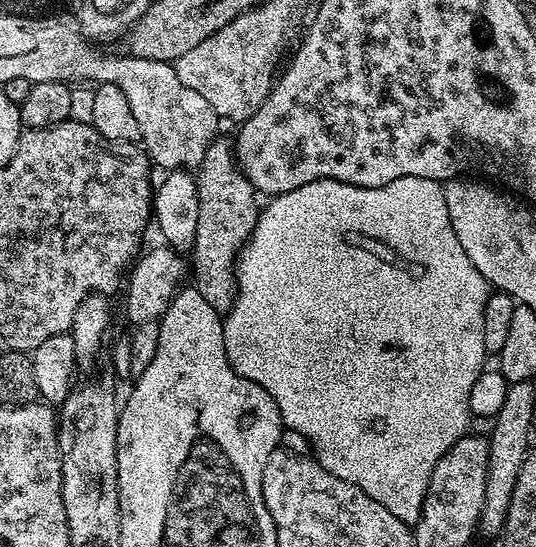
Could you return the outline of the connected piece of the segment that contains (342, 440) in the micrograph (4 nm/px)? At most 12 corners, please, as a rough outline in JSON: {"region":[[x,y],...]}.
{"region":[[316,179],[225,352],[328,471],[425,495],[491,286],[444,186]]}

